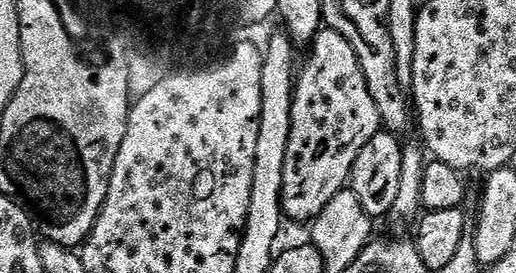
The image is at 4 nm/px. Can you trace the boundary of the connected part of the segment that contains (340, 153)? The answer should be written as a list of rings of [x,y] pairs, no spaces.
[[[321,27],[307,53],[308,62],[303,62],[294,82],[290,143],[280,195],[283,216],[305,223],[346,188],[358,151],[382,129],[378,108],[350,43],[338,31]]]

